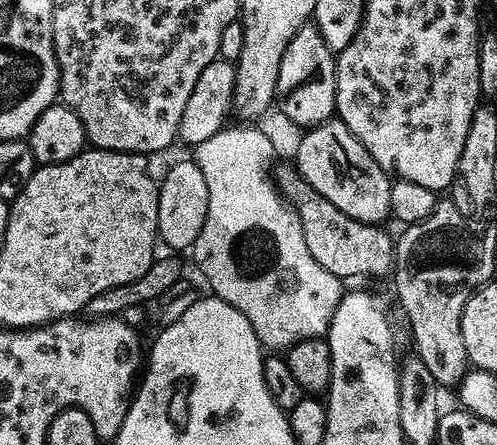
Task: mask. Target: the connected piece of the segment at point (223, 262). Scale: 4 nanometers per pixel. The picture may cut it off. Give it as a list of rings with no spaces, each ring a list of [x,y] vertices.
[[[244,127],[241,133],[215,133],[201,145],[195,146],[194,160],[206,179],[206,187],[210,191],[210,207],[206,211],[206,223],[202,223],[202,231],[190,256],[196,260],[202,276],[215,296],[230,303],[246,319],[250,319],[252,330],[261,346],[272,351],[284,351],[299,344],[300,341],[320,339],[328,332],[332,324],[332,316],[340,306],[342,298],[341,278],[335,277],[314,255],[310,255],[310,247],[306,247],[304,227],[299,216],[292,213],[280,202],[277,190],[264,182],[264,157],[272,153],[272,141],[256,127]]]

